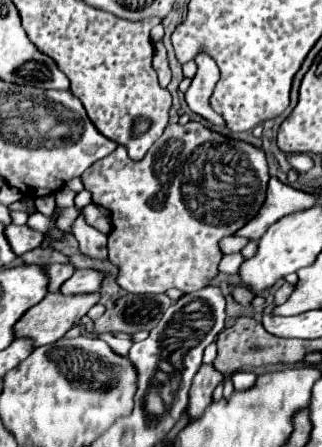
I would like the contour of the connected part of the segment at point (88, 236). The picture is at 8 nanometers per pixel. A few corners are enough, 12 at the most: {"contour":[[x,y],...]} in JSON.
{"contour":[[83,211],[71,225],[81,253],[107,259],[107,235],[87,225]]}

